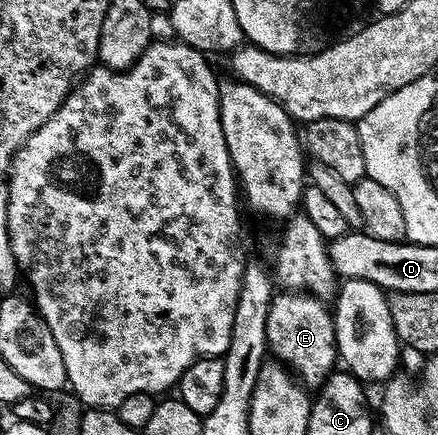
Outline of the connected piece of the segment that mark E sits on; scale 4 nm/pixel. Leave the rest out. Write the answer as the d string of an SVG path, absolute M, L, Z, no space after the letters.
M275 293L268 312L266 344L269 353L306 388L321 388L326 383L326 377L335 373L334 362L339 361L333 313L323 299L313 298L310 294Z

